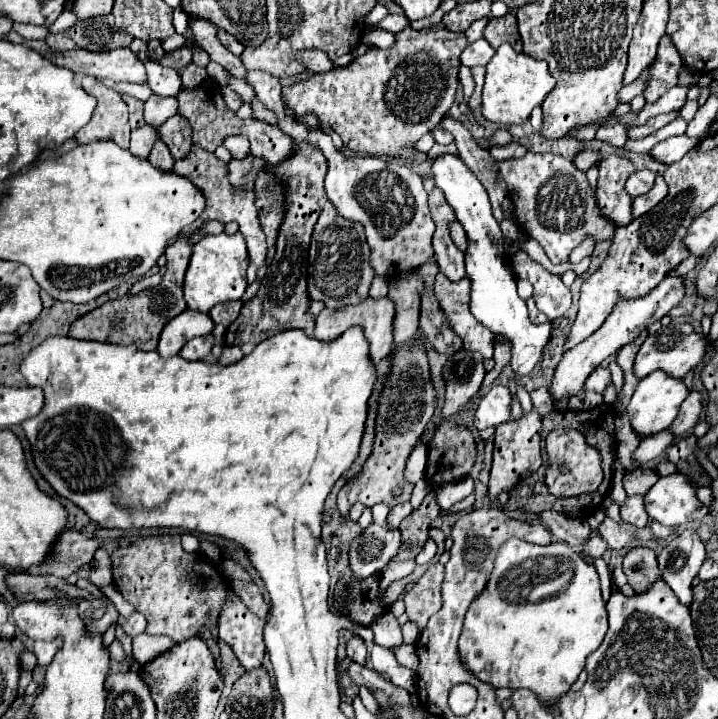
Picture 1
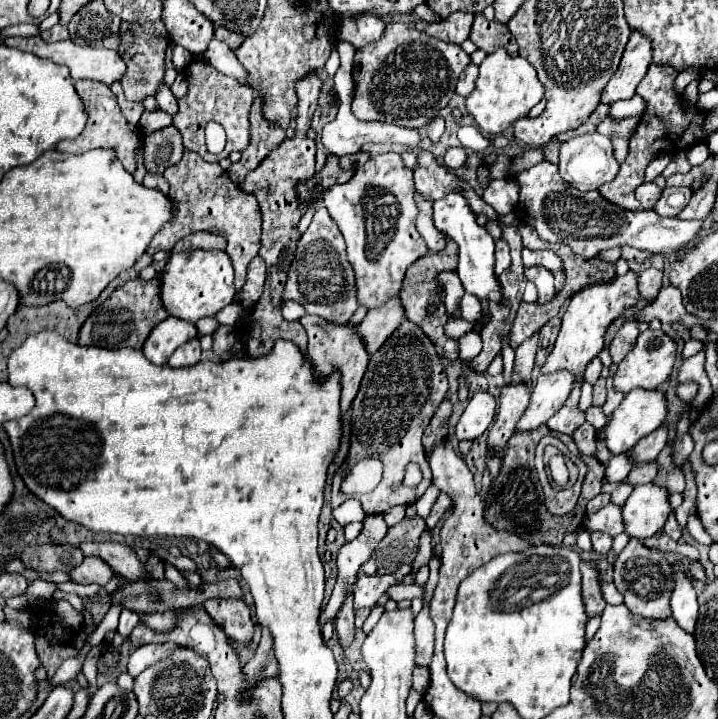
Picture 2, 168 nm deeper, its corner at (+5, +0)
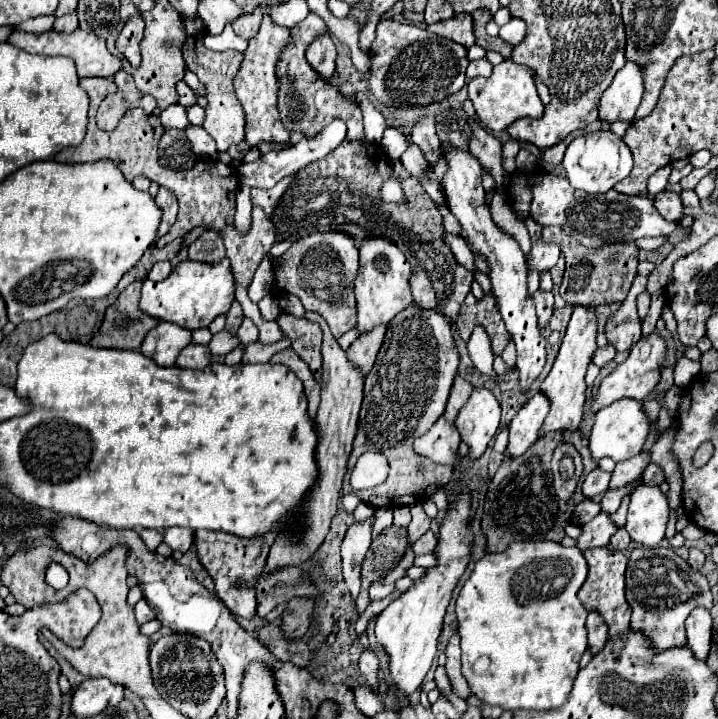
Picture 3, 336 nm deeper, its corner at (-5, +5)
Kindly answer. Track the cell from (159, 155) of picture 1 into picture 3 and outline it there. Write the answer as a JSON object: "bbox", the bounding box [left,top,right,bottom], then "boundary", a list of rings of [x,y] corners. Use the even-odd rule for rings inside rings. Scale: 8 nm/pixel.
{"bbox":[156,187,178,241],"boundary":[[[160,187],[158,191],[158,197],[156,197],[156,205],[160,205],[162,209],[162,221],[158,225],[158,235],[156,235],[156,241],[168,233],[168,229],[172,227],[172,223],[176,221],[176,213],[178,213],[178,201],[172,193],[168,193],[168,189]]]}

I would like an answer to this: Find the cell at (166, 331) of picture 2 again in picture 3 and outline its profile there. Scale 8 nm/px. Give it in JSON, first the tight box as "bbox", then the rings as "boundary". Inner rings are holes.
{"bbox":[140,321,192,367],"boundary":[[[162,321],[148,333],[140,353],[150,357],[160,367],[172,367],[178,353],[190,343],[190,337],[192,333],[188,329]]]}

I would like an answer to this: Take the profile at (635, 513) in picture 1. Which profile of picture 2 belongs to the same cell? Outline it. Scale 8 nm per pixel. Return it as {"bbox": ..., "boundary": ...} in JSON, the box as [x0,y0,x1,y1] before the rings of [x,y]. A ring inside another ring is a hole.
{"bbox":[584,504,624,536],"boundary":[[[608,504],[602,510],[588,514],[584,518],[584,526],[590,532],[608,532],[610,536],[616,536],[624,532],[624,522],[622,522],[622,506]]]}

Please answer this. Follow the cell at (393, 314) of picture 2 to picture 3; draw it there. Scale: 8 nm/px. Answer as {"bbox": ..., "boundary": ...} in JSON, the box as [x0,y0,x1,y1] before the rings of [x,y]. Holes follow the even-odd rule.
{"bbox":[348,325,386,375],"boundary":[[[380,325],[374,331],[370,331],[366,335],[360,335],[350,345],[348,359],[352,361],[352,365],[358,365],[360,367],[360,373],[362,375],[368,375],[368,371],[372,369],[372,365],[376,361],[376,355],[378,355],[378,349],[382,345],[384,333],[386,333],[386,325]]]}

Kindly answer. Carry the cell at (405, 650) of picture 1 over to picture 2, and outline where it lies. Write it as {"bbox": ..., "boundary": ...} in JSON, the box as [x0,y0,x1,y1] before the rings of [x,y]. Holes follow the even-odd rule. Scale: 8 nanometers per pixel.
{"bbox":[412,666,430,694],"boundary":[[[416,666],[412,672],[412,682],[414,682],[414,690],[418,690],[420,694],[426,692],[428,682],[430,682],[430,672],[424,666]]]}

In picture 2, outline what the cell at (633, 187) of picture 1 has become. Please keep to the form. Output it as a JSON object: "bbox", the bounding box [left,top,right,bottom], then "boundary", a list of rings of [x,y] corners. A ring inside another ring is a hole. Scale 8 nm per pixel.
{"bbox":[636,182,660,210],"boundary":[[[644,182],[636,188],[636,198],[640,200],[642,208],[644,210],[650,210],[656,202],[658,202],[658,196],[660,196],[660,188],[654,184],[654,182]]]}

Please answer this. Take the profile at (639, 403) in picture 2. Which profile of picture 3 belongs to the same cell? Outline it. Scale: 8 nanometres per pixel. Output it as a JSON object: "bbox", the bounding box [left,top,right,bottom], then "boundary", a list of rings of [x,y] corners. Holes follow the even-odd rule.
{"bbox":[588,399,650,463],"boundary":[[[620,399],[596,413],[596,421],[592,425],[590,439],[588,439],[590,441],[588,449],[596,463],[602,457],[610,457],[616,463],[626,461],[642,451],[642,445],[644,445],[648,433],[650,433],[650,421],[646,417],[646,413],[642,411],[642,403],[636,399]]]}

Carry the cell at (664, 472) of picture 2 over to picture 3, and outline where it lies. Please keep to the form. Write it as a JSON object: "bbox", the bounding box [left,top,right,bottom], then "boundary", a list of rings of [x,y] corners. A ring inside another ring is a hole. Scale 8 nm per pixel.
{"bbox":[642,463,664,485],"boundary":[[[650,463],[650,465],[644,469],[644,473],[642,473],[642,481],[644,481],[646,485],[660,485],[660,483],[664,483],[664,473],[662,473],[660,467],[656,467],[656,465]]]}

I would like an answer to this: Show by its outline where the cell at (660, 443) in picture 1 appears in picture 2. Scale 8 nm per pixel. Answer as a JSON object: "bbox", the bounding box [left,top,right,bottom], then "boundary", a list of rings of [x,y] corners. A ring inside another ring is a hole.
{"bbox":[606,454,632,482],"boundary":[[[618,454],[612,456],[608,466],[606,466],[606,480],[610,482],[622,482],[628,472],[632,470],[632,462],[630,462],[630,454]]]}

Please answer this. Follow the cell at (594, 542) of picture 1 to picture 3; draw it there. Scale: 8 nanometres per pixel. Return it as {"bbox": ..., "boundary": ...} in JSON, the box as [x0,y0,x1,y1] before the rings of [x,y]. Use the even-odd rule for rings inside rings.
{"bbox":[610,527,630,551],"boundary":[[[622,527],[622,529],[618,529],[618,531],[612,535],[610,547],[612,547],[612,549],[618,549],[618,551],[624,551],[624,549],[628,549],[628,545],[630,545],[630,537],[628,537],[628,531]]]}

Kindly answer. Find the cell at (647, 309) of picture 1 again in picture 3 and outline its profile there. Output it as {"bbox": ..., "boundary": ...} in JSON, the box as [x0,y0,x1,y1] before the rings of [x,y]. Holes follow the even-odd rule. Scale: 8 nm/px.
{"bbox":[504,393,550,459],"boundary":[[[536,393],[522,409],[520,413],[512,419],[508,431],[510,431],[510,439],[508,439],[508,447],[504,451],[504,457],[508,459],[516,459],[520,455],[524,455],[528,451],[528,447],[532,447],[536,443],[538,431],[544,423],[544,417],[548,415],[550,403],[542,393]]]}

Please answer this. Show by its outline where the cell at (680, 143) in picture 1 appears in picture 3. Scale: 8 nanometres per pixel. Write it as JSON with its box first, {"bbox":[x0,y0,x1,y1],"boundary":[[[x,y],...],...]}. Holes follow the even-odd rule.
{"bbox":[648,167,672,197],"boundary":[[[662,167],[658,169],[650,179],[648,179],[648,197],[654,197],[656,193],[664,191],[666,189],[666,181],[668,181],[668,175],[670,175],[672,167]]]}

